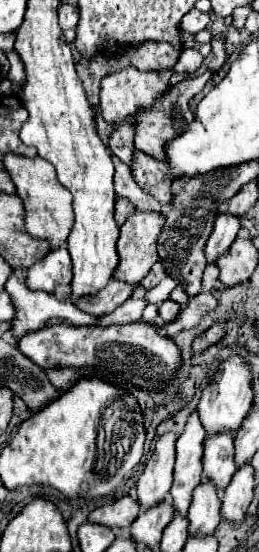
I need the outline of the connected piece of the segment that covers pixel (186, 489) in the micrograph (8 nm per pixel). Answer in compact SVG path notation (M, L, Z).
M194 411L186 423L184 433L176 441L176 467L174 467L174 483L170 495L174 499L174 513L186 517L192 501L192 491L202 481L202 445L206 439L206 431L198 421L198 413Z

